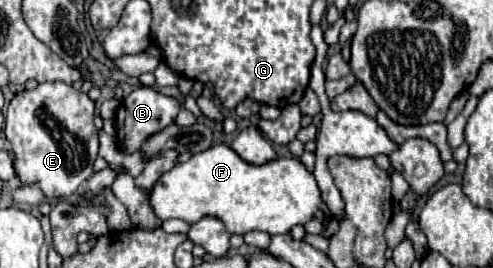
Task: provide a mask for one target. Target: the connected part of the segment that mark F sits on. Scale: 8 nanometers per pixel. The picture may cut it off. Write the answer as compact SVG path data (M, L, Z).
M223 143L193 155L187 163L175 165L169 173L161 175L151 191L151 205L161 219L179 217L187 223L195 223L195 219L203 215L215 215L225 223L229 233L237 235L245 235L253 229L281 235L311 219L325 221L331 217L313 173L307 171L297 157L281 157L253 165Z

